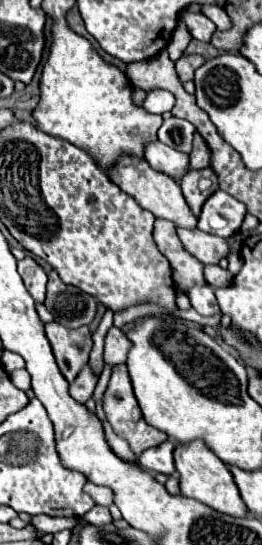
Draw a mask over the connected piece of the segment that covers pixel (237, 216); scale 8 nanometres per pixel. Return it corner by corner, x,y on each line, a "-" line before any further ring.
218,190
202,206
198,230
230,238
240,230
244,216
246,216
246,206
240,200
232,198
230,194

